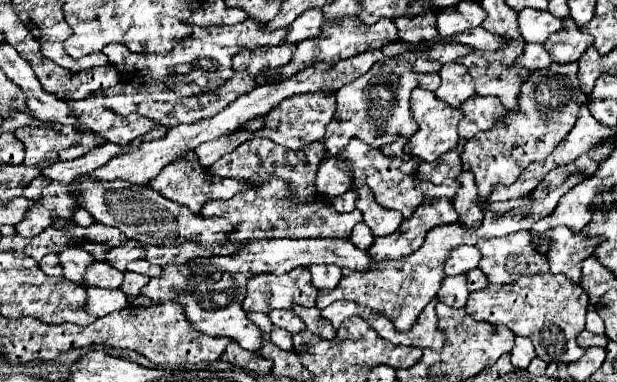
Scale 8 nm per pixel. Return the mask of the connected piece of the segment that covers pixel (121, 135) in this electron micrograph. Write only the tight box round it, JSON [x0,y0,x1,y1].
[68,91,156,147]

